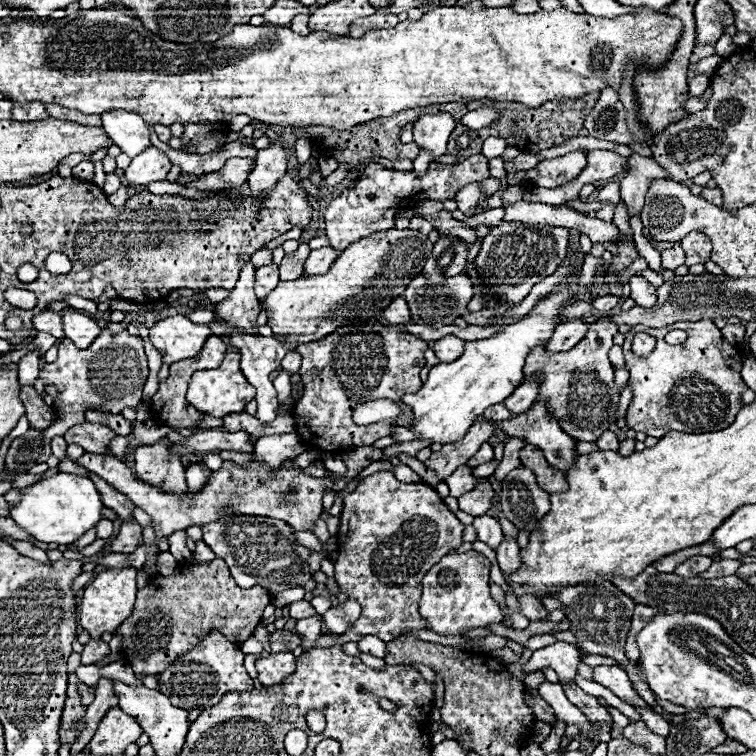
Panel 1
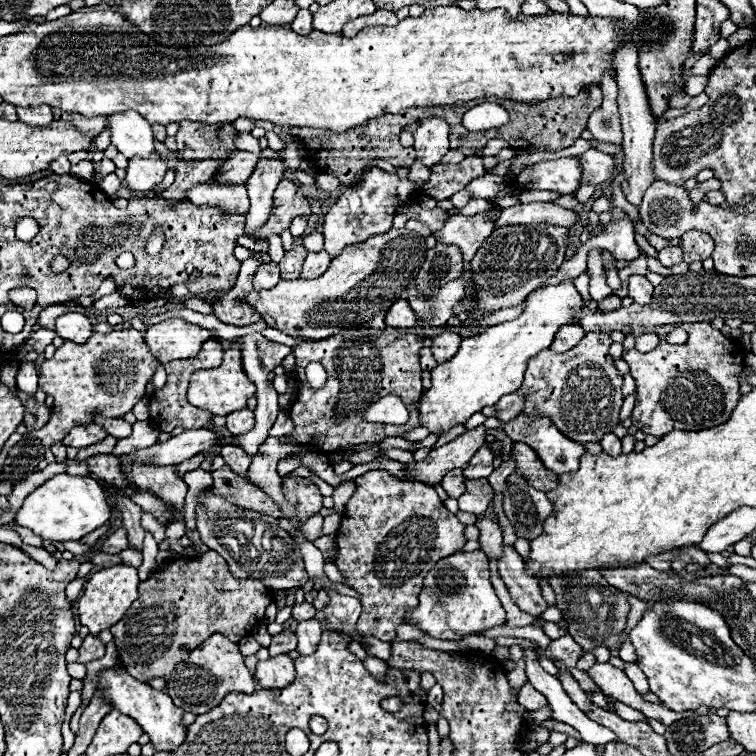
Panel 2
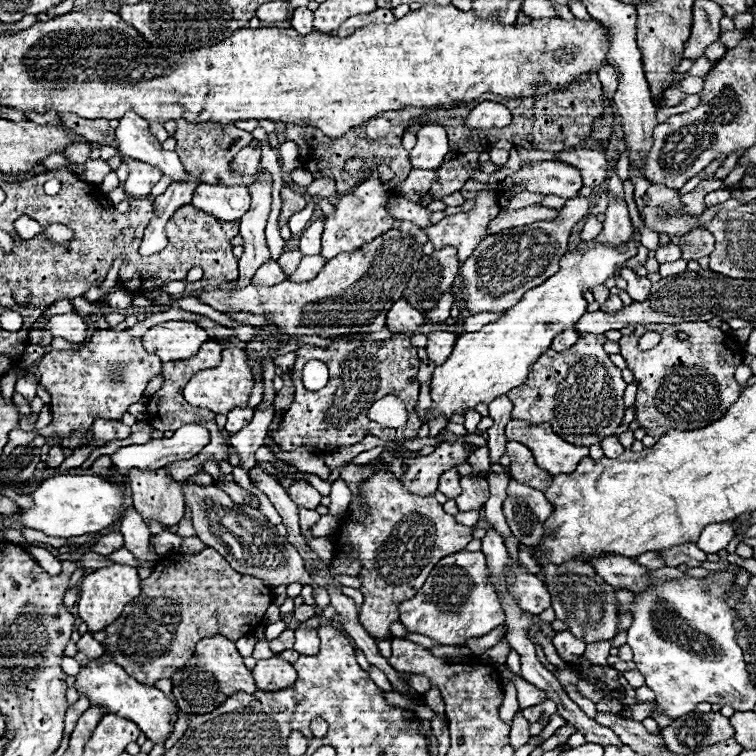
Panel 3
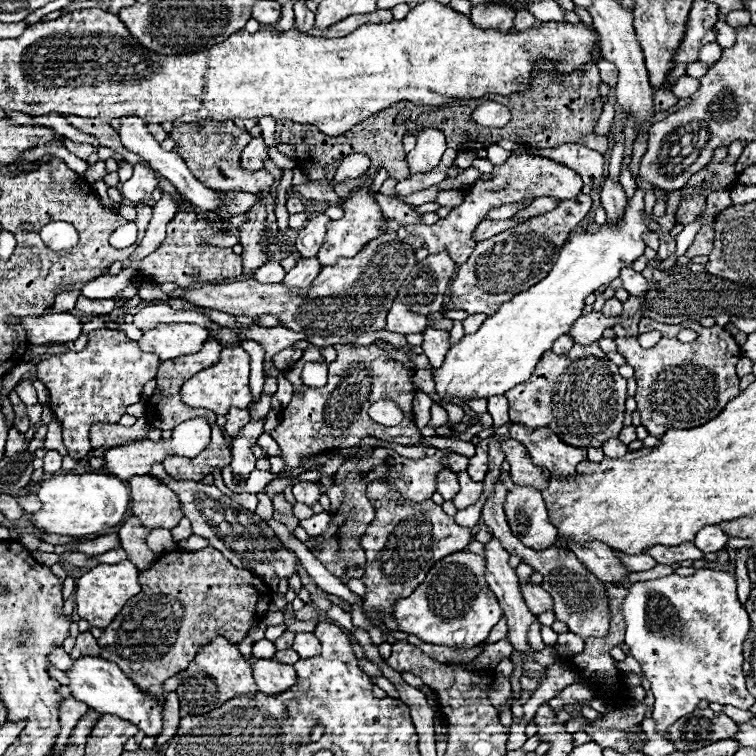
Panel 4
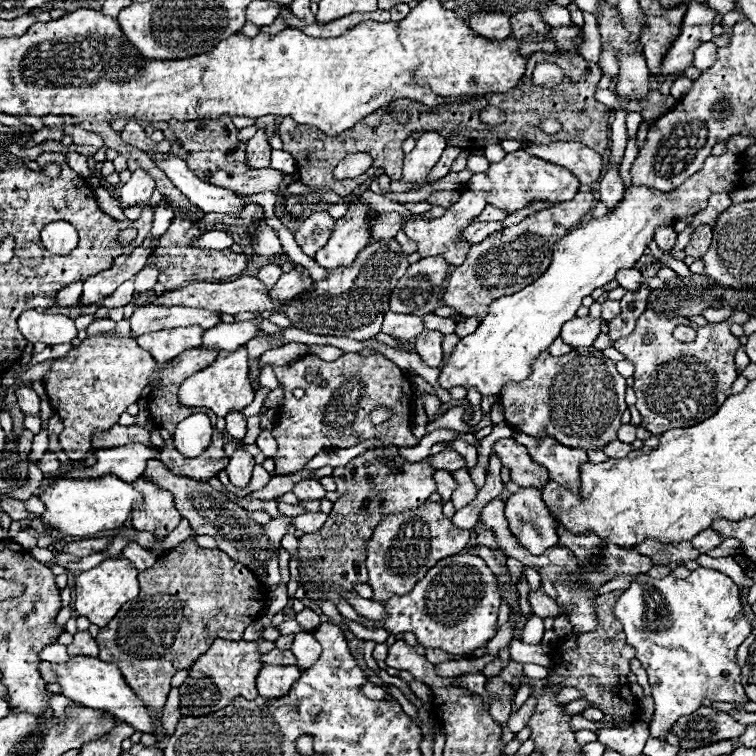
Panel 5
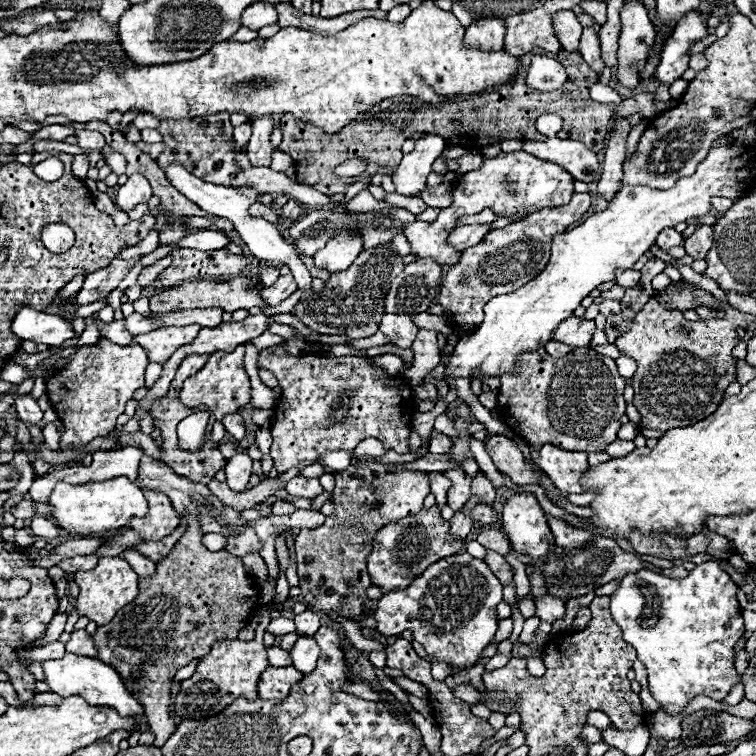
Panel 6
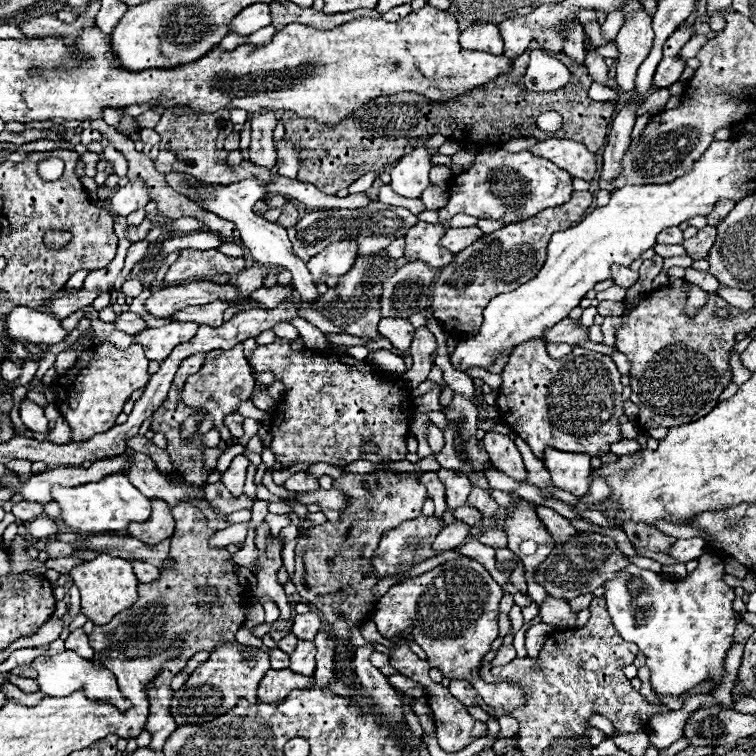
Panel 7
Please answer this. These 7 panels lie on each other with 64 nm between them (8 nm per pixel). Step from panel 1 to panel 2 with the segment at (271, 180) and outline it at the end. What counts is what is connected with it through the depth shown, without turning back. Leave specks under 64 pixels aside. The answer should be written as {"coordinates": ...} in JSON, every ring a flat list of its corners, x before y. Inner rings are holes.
{"coordinates":[[260,152,260,160,252,172,252,176,246,180,248,196,250,196,250,212,246,220,248,232,254,232,262,228,262,224,268,220,272,210,272,192,278,186,278,182,284,176,284,162,280,156,266,158]]}

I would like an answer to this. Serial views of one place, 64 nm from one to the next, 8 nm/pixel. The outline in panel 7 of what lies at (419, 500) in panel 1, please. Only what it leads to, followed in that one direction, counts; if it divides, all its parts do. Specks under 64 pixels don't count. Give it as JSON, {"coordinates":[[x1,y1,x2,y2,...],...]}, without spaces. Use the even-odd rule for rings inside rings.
{"coordinates":[[420,514,416,520,406,520,398,528,384,532,384,536,380,538,380,544,376,548,376,556,372,558,372,568,376,568,376,576,380,576,380,580,396,578,396,584,400,584,402,574,406,574,408,570,412,570,414,566,418,566,420,562,424,562,432,556,440,556,442,552,434,550,432,544,436,540,436,536,444,530,444,526,446,524,442,520,438,520,436,516,422,516]]}

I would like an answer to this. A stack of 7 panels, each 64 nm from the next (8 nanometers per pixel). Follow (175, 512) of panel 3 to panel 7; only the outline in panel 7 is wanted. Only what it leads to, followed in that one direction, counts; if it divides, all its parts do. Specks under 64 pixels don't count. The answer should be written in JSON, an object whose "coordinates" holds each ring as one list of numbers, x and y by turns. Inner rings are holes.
{"coordinates":[[152,498,150,518,144,524,128,524,128,534,146,544,158,544,174,534,174,524,170,506,160,498]]}

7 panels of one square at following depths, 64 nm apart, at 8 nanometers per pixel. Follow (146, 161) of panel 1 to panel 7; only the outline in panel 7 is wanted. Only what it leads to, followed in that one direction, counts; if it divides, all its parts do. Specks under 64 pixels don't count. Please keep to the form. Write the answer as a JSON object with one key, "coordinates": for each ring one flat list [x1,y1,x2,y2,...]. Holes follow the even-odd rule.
{"coordinates":[[130,180,126,186,122,186,110,200,112,214,116,216,128,216,138,208,144,208,148,202,148,188,144,188,144,182]]}

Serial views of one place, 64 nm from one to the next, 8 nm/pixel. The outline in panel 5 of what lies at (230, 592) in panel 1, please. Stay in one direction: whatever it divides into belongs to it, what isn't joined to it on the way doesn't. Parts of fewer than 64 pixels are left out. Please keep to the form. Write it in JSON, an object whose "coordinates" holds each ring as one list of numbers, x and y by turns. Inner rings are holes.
{"coordinates":[[190,536,180,546,172,548,166,556,160,556,148,572,140,572,138,582,140,582,140,594,134,600,126,602,108,626,100,628,96,642,100,646,100,660,108,660,114,664,120,662,120,666,128,670,142,670,142,672,122,672,122,674,128,680,130,688,136,692,136,696,152,712,156,712,156,716,160,716,166,696,170,692,170,678,178,670,190,668,196,656,202,656,216,638,240,640,246,626,256,622,262,610,266,608,268,588,262,582,258,584,254,572,250,572,244,564,234,562,224,552,198,548,194,544,194,536]]}

